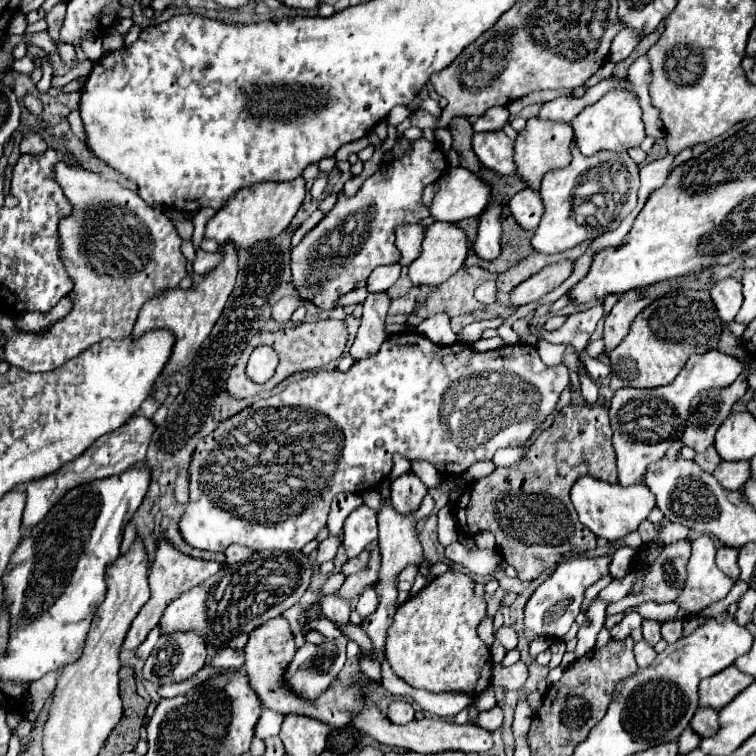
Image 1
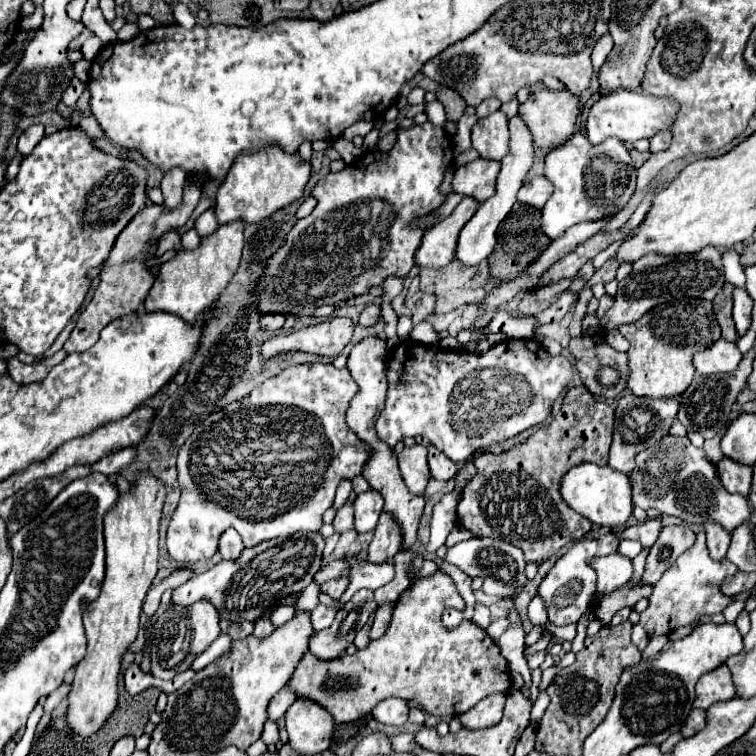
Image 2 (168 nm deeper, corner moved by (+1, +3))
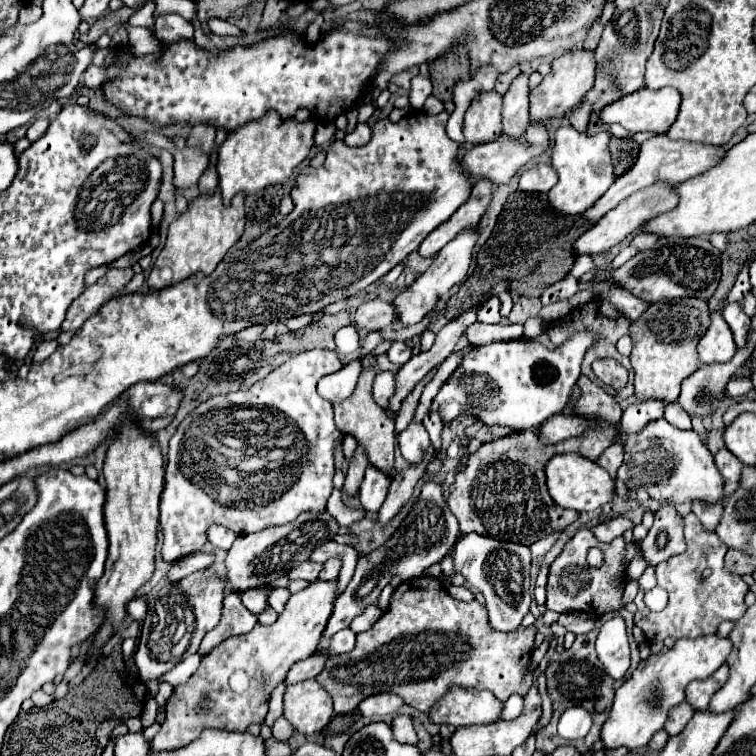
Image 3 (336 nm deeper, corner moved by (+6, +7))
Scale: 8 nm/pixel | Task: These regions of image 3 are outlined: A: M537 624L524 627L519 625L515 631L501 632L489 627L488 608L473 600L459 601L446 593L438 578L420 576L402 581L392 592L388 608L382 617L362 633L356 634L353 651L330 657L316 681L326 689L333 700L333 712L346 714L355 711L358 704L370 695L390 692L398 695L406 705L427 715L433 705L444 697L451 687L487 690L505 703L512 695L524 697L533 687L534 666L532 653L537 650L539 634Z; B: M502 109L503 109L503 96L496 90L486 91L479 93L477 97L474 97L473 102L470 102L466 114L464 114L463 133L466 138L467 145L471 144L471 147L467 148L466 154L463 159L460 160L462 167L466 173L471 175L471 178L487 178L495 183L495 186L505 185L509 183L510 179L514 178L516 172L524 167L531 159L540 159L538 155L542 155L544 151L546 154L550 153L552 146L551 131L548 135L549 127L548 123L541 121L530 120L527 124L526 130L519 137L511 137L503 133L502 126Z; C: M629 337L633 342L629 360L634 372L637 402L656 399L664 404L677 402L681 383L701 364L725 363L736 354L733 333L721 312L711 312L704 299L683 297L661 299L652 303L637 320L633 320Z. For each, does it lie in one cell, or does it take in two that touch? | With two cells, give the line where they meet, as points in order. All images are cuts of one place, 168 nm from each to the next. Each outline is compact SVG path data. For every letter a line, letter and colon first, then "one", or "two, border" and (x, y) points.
A: one
B: two, border (502, 133), (494, 140), (471, 145)
C: two, border (711, 312), (709, 315), (709, 325), (696, 345), (697, 355), (701, 363)

